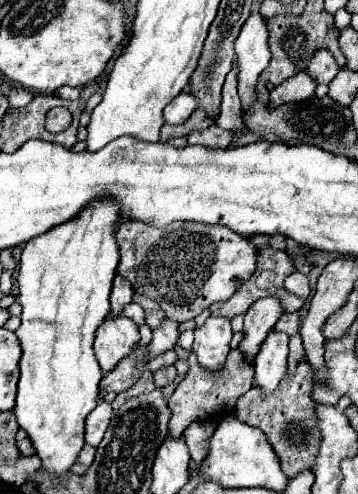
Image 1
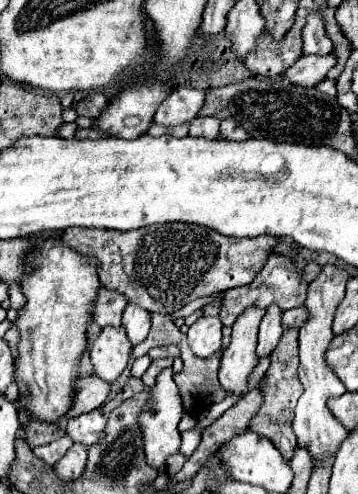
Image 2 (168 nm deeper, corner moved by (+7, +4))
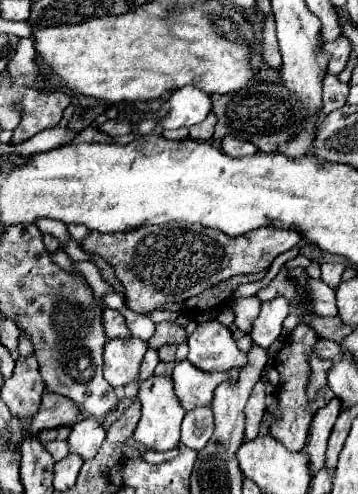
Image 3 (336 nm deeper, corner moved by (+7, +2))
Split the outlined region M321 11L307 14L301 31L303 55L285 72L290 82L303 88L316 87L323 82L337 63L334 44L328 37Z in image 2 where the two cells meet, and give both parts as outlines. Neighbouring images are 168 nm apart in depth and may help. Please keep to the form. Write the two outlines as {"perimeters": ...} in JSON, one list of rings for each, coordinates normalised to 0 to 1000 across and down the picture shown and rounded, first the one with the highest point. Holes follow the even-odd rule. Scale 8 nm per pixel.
{"perimeters":[[[[899,18],[872,22],[858,28],[852,51],[841,63],[841,83],[846,83],[846,111],[874,109],[911,111],[930,103],[933,89],[916,75]]],[[[919,103],[911,111],[844,111],[813,138],[799,142],[796,156],[846,178],[883,176],[913,158],[919,142],[933,138],[939,128],[936,103]]]]}

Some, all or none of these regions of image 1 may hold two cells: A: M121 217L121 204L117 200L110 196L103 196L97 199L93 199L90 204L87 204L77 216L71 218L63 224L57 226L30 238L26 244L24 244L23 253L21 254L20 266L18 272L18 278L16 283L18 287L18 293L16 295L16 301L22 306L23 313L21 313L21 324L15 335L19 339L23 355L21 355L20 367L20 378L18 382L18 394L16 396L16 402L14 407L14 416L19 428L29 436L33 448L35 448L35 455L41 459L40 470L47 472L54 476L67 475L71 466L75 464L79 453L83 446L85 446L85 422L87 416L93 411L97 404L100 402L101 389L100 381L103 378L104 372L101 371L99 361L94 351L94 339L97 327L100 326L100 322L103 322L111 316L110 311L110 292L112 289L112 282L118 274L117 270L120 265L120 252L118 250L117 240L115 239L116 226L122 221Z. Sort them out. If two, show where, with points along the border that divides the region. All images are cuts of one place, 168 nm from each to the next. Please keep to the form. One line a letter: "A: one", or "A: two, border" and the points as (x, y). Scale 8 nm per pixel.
A: one

